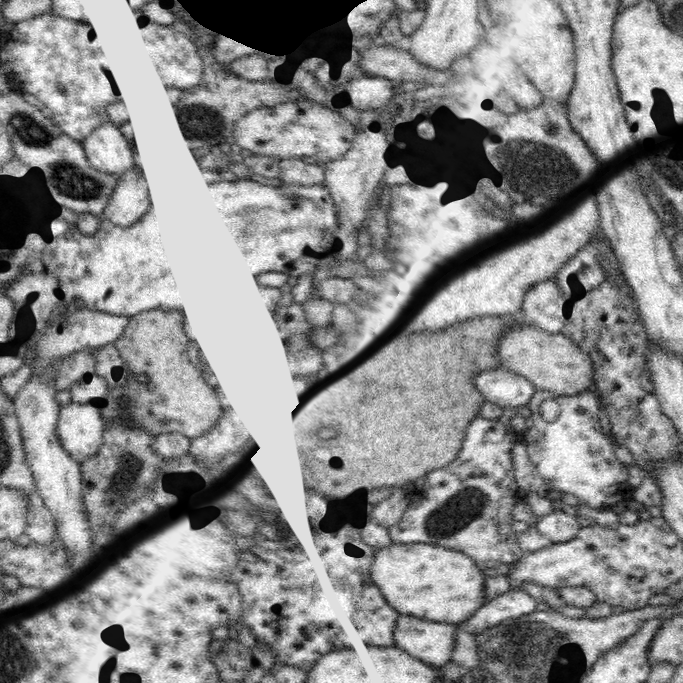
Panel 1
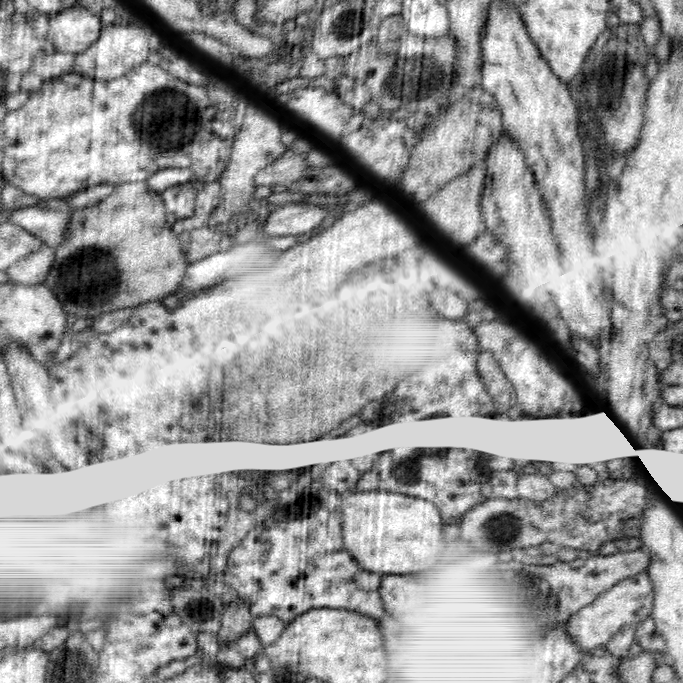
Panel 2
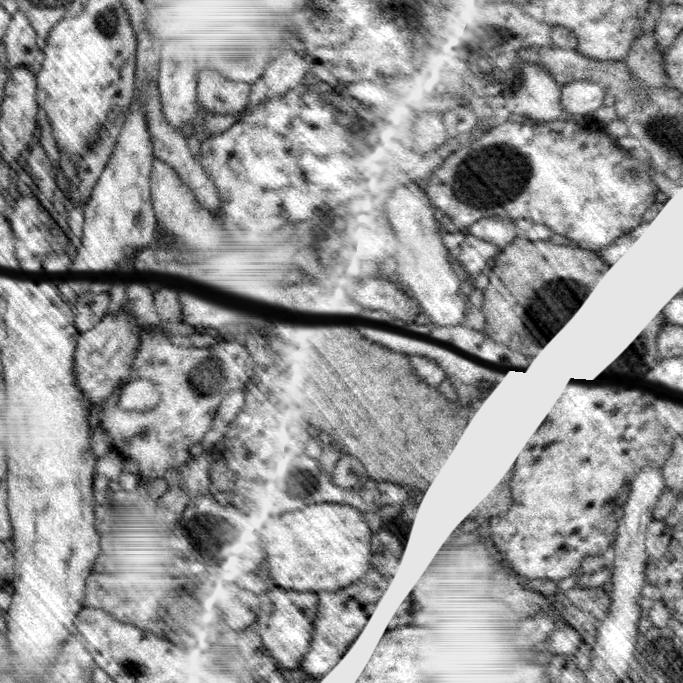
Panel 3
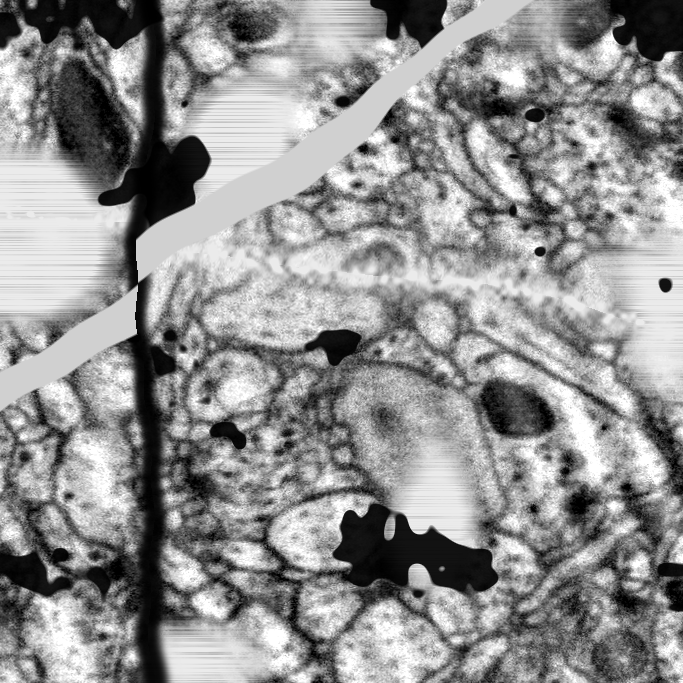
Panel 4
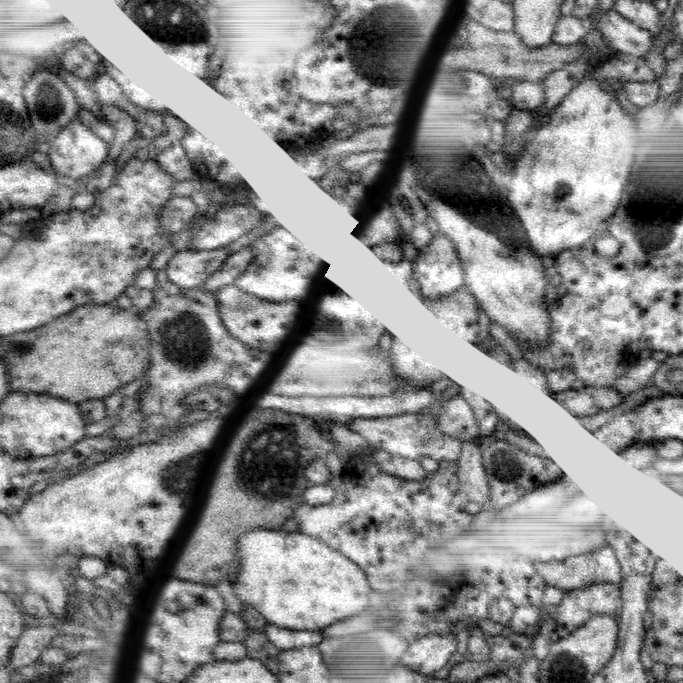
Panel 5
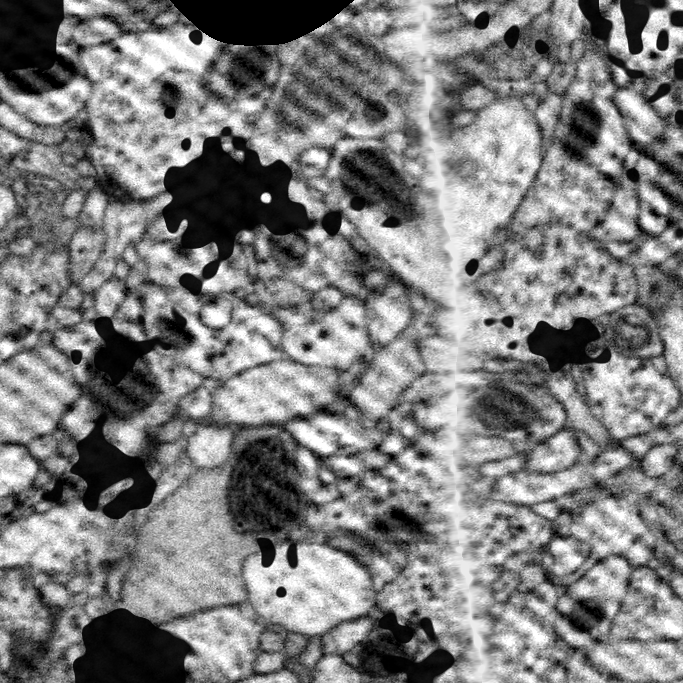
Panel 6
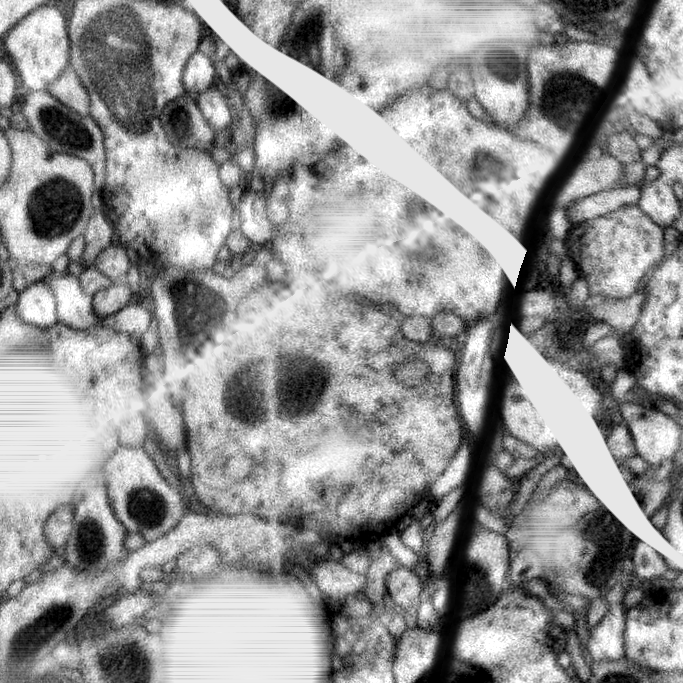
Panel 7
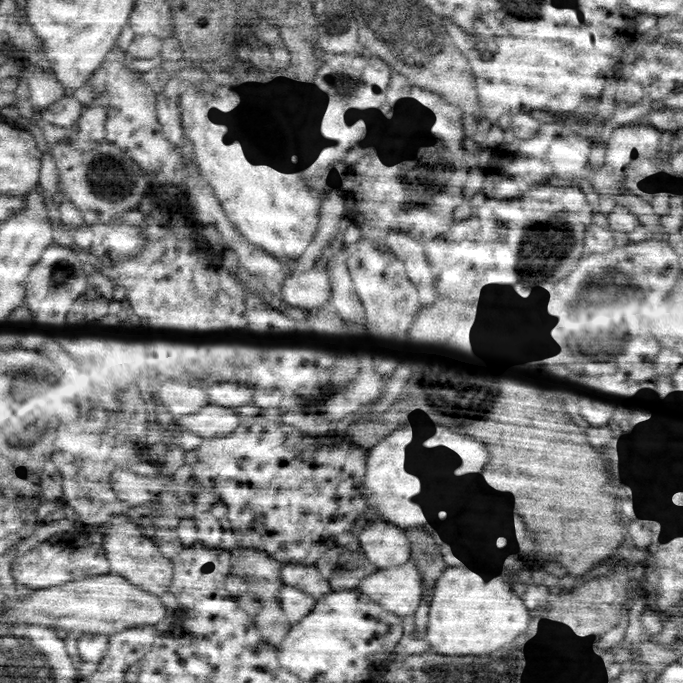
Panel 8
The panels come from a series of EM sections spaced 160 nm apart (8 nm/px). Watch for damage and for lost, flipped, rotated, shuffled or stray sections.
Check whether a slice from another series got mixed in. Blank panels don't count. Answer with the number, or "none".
7

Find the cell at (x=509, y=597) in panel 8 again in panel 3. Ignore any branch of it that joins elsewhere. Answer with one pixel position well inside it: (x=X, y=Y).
(x=407, y=668)

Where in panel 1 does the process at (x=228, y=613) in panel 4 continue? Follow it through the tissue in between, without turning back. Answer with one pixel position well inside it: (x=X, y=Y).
(x=514, y=604)

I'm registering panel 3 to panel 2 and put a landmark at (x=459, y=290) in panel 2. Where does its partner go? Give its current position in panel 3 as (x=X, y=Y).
(x=247, y=333)

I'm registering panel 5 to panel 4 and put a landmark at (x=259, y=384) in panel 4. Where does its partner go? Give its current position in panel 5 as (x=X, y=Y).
(x=405, y=436)

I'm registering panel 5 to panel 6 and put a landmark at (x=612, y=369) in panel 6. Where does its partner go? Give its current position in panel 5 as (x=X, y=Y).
(x=650, y=405)

